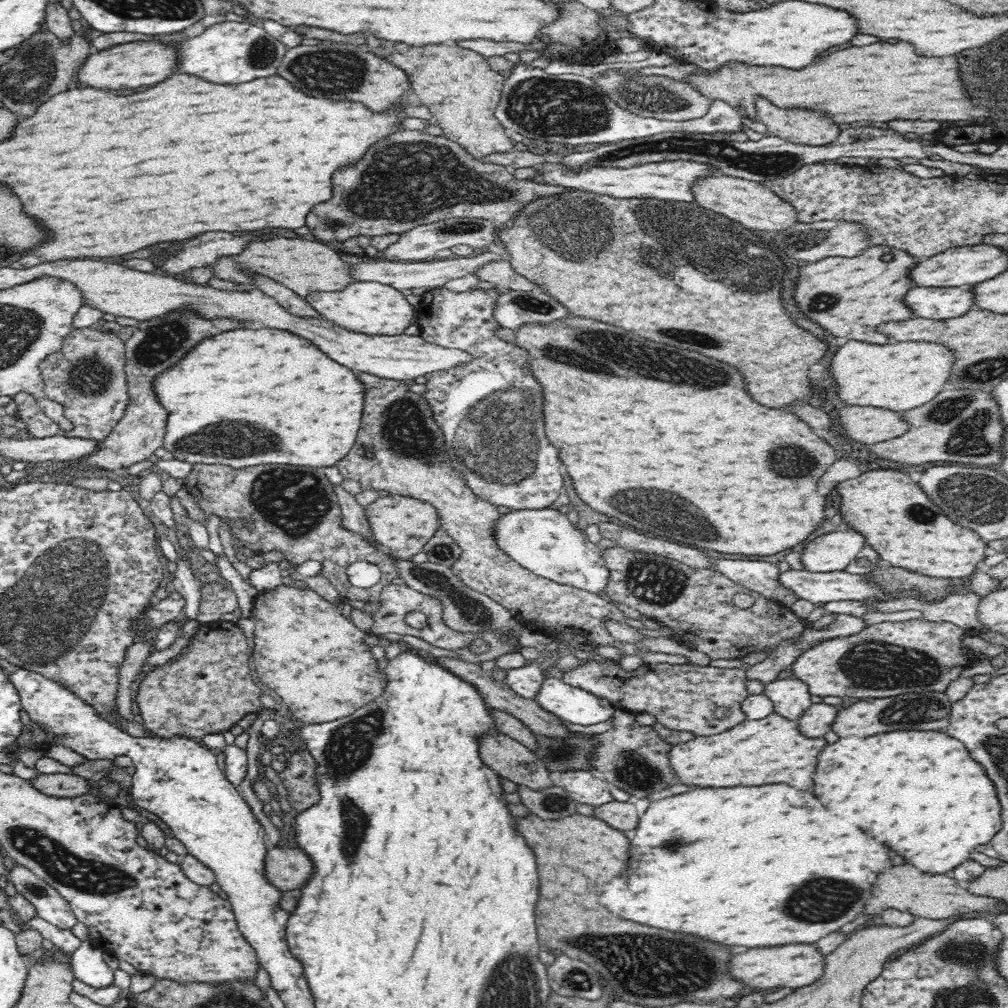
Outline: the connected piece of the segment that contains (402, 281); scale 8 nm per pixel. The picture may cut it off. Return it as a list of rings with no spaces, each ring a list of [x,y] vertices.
[[[482,252],[474,258],[456,258],[454,260],[432,260],[430,262],[360,262],[350,268],[350,275],[354,280],[379,282],[394,287],[396,290],[404,290],[404,288],[424,288],[434,289],[443,287],[446,282],[454,280],[454,278],[462,278],[466,274],[474,273],[476,268],[480,268],[493,261],[503,260],[502,253],[493,254],[492,252]]]

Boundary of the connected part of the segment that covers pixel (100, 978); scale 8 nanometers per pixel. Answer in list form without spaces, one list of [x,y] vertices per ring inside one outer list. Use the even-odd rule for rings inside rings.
[[[90,940],[82,941],[70,960],[75,978],[94,988],[114,984],[114,970],[104,961],[103,953]]]

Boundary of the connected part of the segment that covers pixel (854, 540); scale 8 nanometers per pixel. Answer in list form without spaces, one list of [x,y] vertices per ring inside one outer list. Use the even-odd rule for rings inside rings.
[[[840,530],[814,538],[800,554],[804,570],[810,572],[843,571],[864,548],[856,532]]]

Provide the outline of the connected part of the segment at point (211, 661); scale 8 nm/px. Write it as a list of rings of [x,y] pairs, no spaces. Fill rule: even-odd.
[[[219,620],[206,624],[199,624],[196,634],[194,634],[193,640],[191,639],[188,642],[188,645],[183,647],[181,651],[173,658],[170,659],[167,663],[163,665],[158,665],[155,669],[152,669],[151,672],[146,674],[146,677],[142,682],[140,682],[138,697],[136,698],[136,703],[138,703],[138,708],[140,709],[140,715],[142,715],[143,725],[149,730],[153,738],[162,737],[168,739],[169,737],[174,736],[174,734],[185,734],[188,737],[195,737],[196,739],[202,739],[208,734],[216,733],[225,733],[235,724],[238,724],[238,721],[242,720],[249,714],[261,714],[261,709],[263,705],[260,702],[260,696],[263,694],[263,691],[256,686],[252,676],[250,676],[250,669],[248,668],[248,638],[244,635],[242,628],[238,627],[237,623]]]

